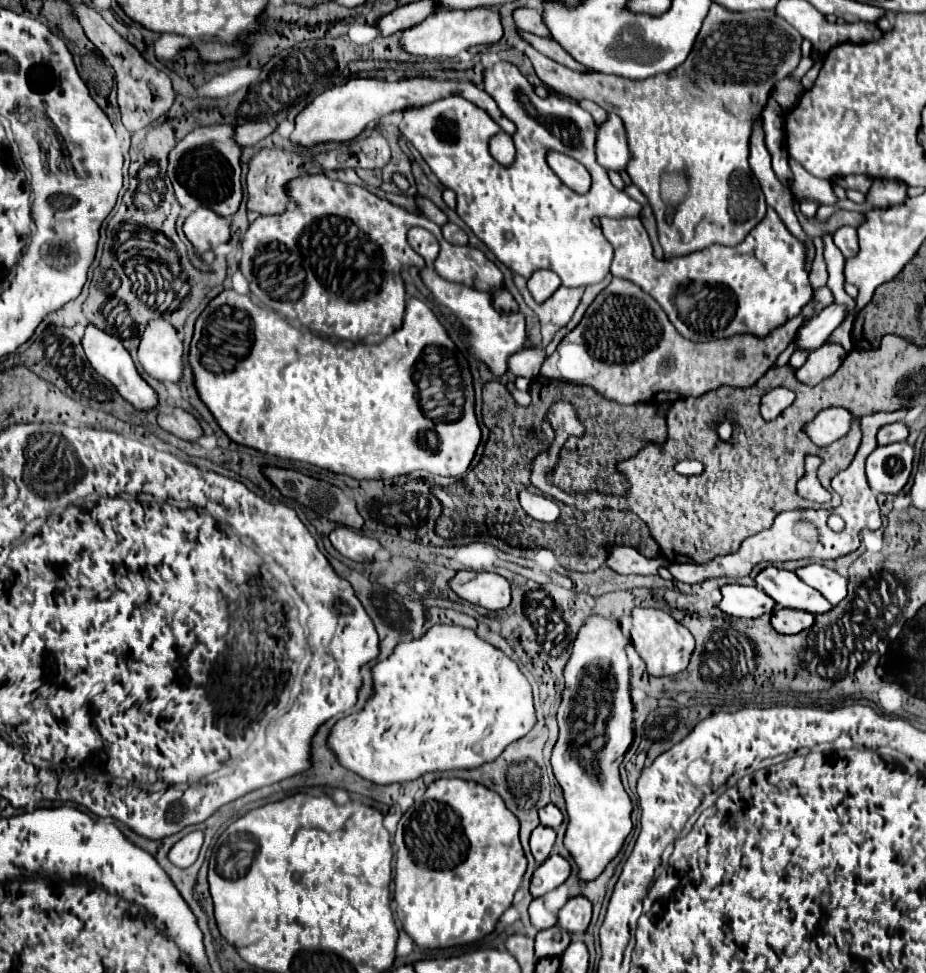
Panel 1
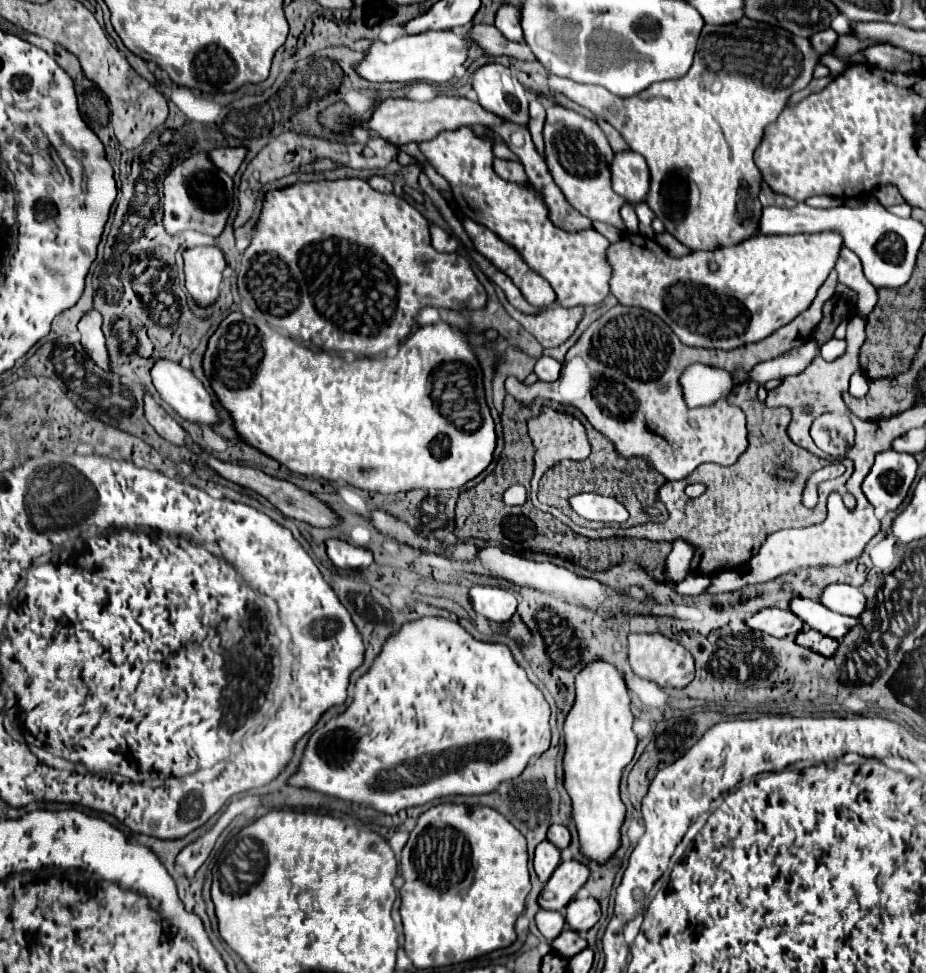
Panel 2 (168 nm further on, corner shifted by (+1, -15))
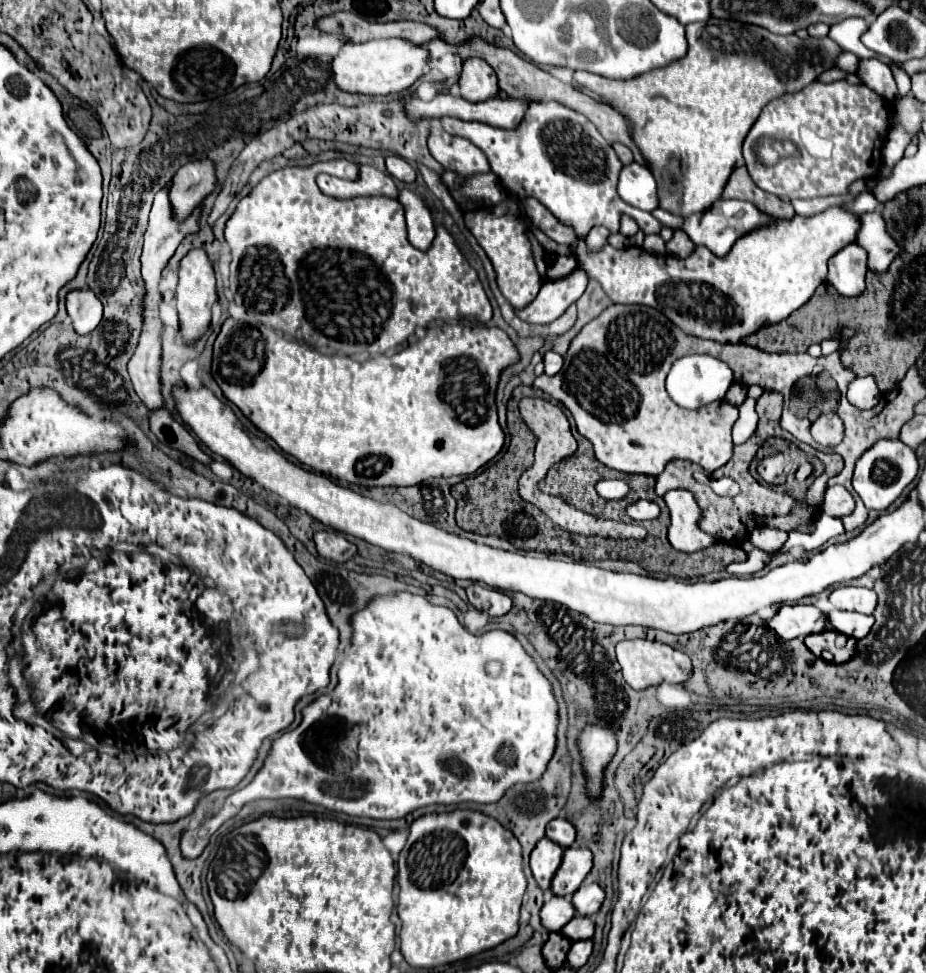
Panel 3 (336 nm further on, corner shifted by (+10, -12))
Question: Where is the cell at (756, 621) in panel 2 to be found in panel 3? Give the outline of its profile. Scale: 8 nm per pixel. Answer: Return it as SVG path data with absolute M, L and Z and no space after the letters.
M782 605L780 611L768 619L768 625L782 639L796 639L826 631L828 617L814 605Z

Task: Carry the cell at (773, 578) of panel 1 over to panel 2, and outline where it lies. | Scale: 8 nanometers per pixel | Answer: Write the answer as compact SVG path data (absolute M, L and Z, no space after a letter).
M793 596L787 604L787 610L791 610L805 626L819 630L821 634L825 634L829 638L845 636L847 628L851 628L851 624L855 624L853 618L831 612L829 608L825 608L817 600L803 598L803 596Z

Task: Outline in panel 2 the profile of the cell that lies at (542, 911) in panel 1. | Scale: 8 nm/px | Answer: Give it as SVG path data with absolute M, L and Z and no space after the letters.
M539 910L535 916L537 928L539 932L547 938L553 940L555 936L561 934L561 930L565 928L565 920L563 920L563 912L549 912L549 910Z

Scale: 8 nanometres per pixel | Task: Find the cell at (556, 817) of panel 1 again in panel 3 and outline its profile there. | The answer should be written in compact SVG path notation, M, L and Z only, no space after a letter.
M556 817L554 821L548 823L548 827L546 827L546 837L566 849L566 847L570 847L570 845L574 843L574 839L576 839L576 829L574 829L574 825L572 825L568 819Z

